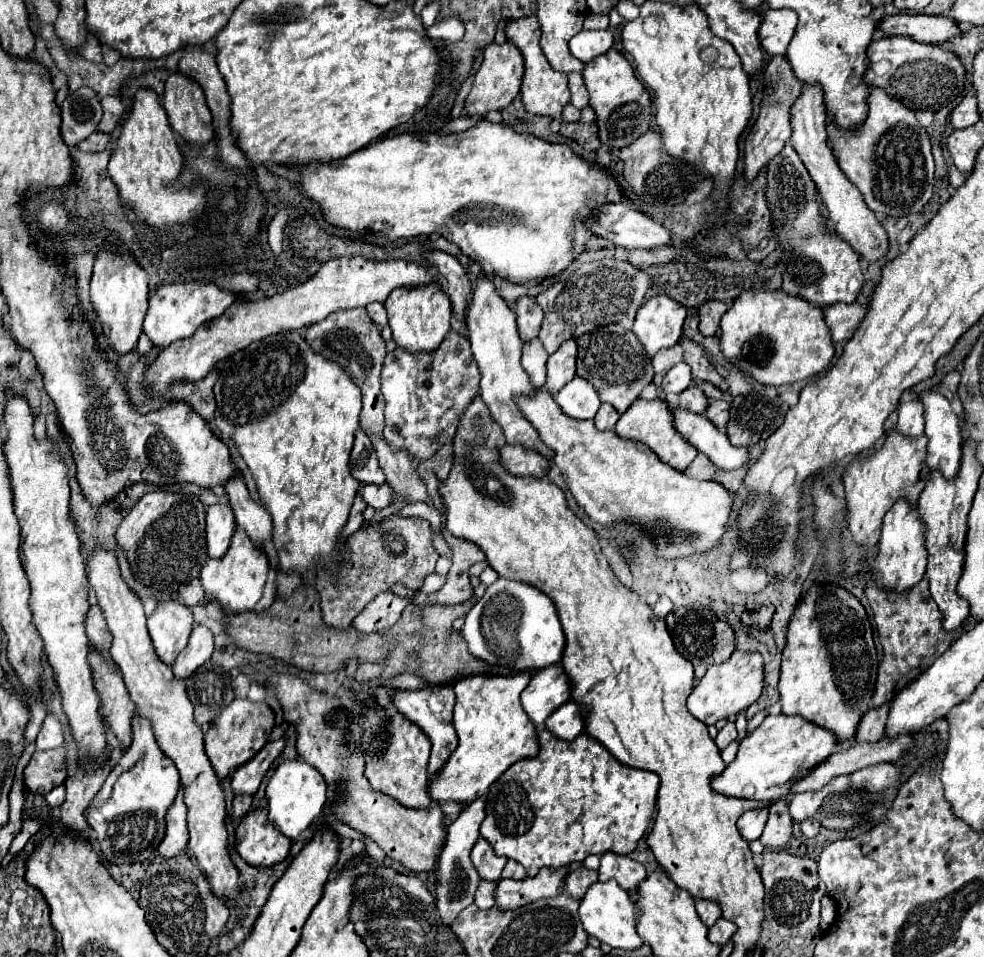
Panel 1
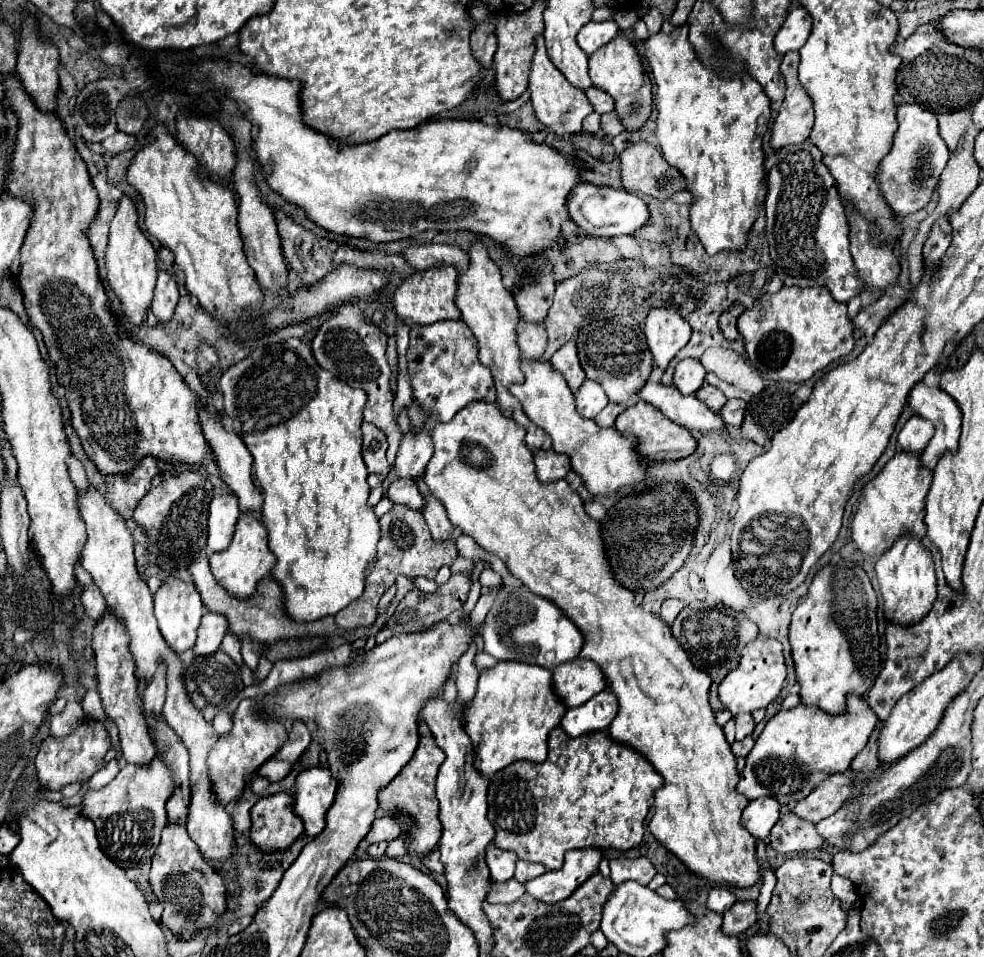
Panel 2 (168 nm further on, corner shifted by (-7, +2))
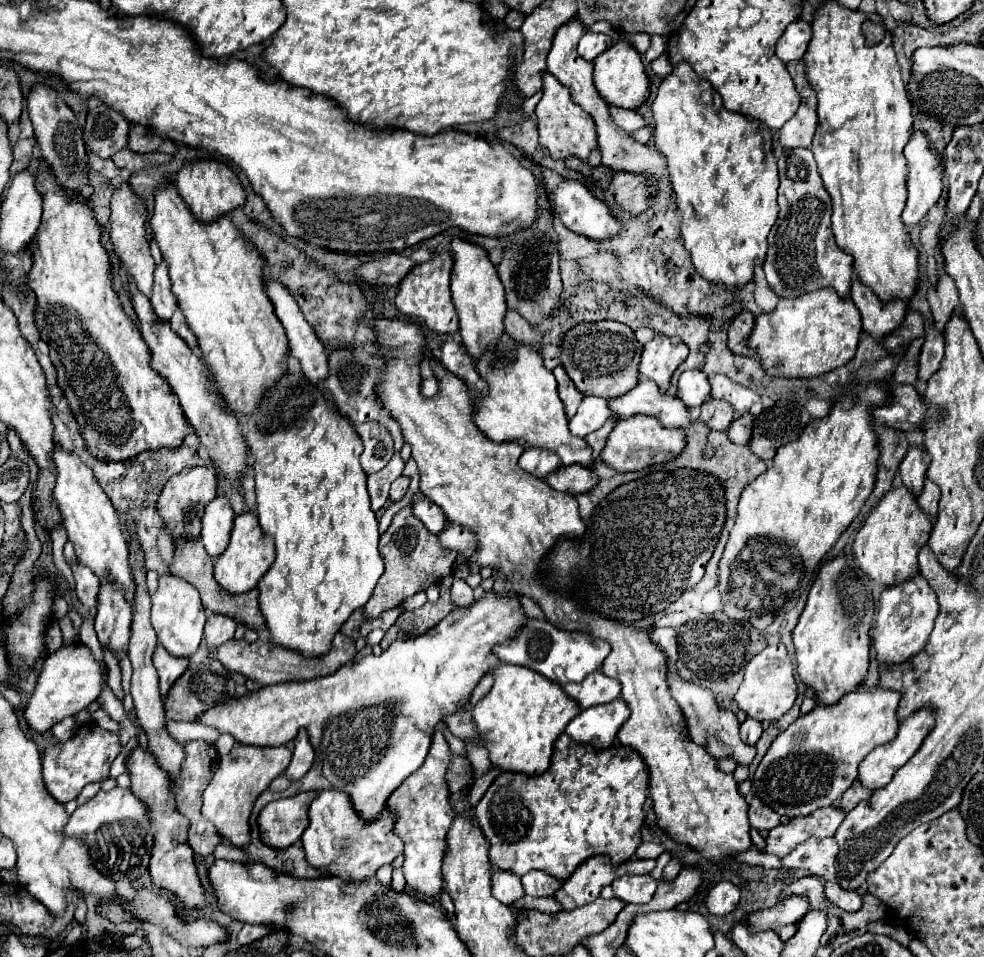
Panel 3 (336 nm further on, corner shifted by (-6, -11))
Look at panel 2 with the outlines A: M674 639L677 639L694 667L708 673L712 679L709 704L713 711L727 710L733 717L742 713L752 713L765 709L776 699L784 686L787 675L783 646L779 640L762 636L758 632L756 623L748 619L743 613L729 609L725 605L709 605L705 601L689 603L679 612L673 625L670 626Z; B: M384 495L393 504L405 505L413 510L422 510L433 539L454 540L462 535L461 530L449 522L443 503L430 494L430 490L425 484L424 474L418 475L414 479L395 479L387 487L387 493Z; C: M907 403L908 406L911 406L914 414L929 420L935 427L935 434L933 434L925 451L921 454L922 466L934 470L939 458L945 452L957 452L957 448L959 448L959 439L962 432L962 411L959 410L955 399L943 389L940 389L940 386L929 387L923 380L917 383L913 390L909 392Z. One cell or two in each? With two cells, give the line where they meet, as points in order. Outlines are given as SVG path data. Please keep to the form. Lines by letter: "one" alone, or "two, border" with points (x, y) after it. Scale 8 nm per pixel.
A: two, border (760, 635), (741, 651), (738, 663), (717, 685), (717, 700), (724, 709)
B: two, border (414, 479), (423, 500), (422, 509)
C: one

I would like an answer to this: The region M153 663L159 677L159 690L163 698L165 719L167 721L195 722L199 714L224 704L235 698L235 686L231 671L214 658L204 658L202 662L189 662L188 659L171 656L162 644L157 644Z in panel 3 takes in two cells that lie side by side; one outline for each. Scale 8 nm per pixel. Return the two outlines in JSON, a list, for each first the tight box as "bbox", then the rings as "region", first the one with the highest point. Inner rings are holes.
[{"bbox":[153,644,189,700],"region":[[[157,644],[153,654],[153,663],[159,677],[159,690],[163,700],[177,677],[186,672],[189,661],[181,657],[171,656],[162,644]]]},{"bbox":[164,658,235,722],"region":[[[204,658],[202,662],[189,662],[186,672],[177,677],[176,682],[165,696],[164,713],[167,721],[195,722],[199,714],[208,709],[224,704],[235,698],[235,686],[231,671],[214,658]]]}]

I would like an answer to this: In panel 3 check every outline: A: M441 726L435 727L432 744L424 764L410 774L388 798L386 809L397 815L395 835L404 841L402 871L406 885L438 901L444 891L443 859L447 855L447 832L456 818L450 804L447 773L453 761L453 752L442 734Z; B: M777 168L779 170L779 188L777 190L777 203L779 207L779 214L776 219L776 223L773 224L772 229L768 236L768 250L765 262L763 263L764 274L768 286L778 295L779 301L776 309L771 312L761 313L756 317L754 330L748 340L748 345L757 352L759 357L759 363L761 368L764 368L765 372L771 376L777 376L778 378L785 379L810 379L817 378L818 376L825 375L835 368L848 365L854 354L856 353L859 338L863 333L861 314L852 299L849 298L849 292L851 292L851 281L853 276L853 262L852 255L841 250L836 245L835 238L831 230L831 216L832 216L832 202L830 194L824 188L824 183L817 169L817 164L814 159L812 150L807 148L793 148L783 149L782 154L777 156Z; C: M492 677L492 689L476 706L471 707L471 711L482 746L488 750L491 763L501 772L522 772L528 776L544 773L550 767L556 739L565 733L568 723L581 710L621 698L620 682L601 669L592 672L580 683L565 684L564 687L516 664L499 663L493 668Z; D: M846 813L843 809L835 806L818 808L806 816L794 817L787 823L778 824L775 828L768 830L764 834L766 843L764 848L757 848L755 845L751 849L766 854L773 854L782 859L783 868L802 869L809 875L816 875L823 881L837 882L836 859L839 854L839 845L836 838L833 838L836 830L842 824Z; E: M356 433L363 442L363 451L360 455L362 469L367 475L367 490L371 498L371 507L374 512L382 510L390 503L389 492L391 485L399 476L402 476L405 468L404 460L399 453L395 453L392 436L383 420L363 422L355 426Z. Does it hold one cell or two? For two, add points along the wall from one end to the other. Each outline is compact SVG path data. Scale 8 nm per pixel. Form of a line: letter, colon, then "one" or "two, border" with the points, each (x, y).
A: one
B: two, border (848, 297), (842, 297), (833, 288), (827, 286), (804, 292), (795, 297), (779, 298)
C: two, border (563, 687), (562, 689), (581, 709)
D: two, border (832, 837), (821, 838), (812, 835), (781, 858)
E: two, border (394, 452), (378, 471), (367, 476)

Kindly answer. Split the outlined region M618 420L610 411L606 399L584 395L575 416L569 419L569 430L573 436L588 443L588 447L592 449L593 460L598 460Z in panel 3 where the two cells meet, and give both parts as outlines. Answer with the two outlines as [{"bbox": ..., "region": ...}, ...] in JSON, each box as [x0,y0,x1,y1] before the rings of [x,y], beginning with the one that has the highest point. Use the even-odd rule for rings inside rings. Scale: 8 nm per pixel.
[{"bbox":[569,395,613,439],"region":[[[584,395],[575,416],[569,419],[570,433],[584,439],[584,436],[601,428],[612,416],[613,412],[610,411],[606,399],[600,396]]]},{"bbox":[584,415,618,460],"region":[[[613,415],[608,419],[607,422],[598,428],[595,432],[591,432],[584,439],[588,443],[588,447],[592,449],[593,460],[598,460],[603,448],[607,442],[610,432],[612,432],[615,427],[615,422],[618,421],[618,417]]]}]

